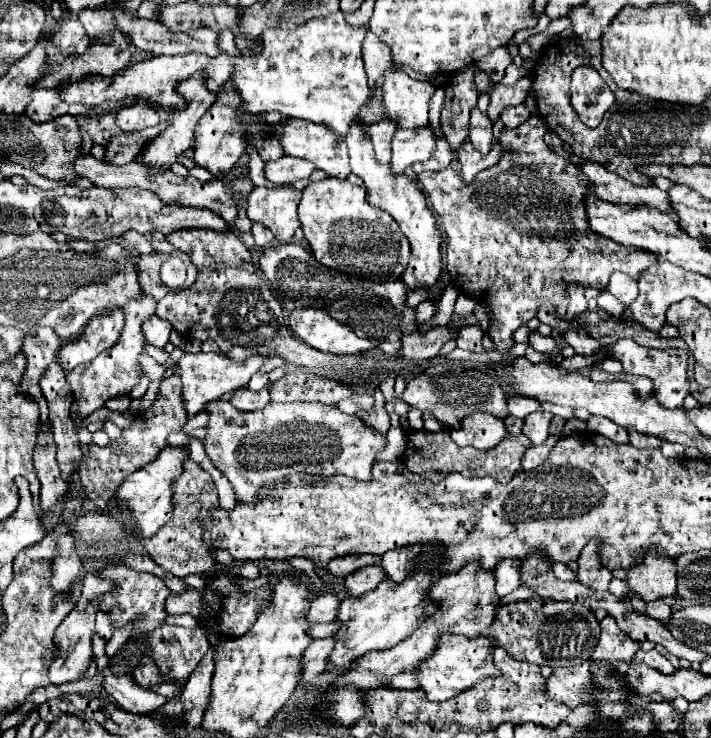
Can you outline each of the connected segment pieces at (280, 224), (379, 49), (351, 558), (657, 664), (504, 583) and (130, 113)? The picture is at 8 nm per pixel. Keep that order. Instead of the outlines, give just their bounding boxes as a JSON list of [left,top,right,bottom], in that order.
[[247,188,301,242],[363,32,397,90],[329,554,381,574],[633,650,675,674],[495,560,523,596],[117,106,159,132]]

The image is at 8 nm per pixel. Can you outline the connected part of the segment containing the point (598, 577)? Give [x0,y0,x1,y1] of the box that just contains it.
[577,538,613,590]

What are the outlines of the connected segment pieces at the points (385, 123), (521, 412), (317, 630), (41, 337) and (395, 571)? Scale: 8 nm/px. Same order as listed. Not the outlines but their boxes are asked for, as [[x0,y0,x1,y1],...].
[[367,120,397,164],[507,396,541,418],[309,622,341,638],[23,326,61,424],[381,544,421,580]]

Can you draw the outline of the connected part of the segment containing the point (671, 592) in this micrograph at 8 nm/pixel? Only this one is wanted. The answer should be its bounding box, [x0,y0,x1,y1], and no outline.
[627,554,677,602]

